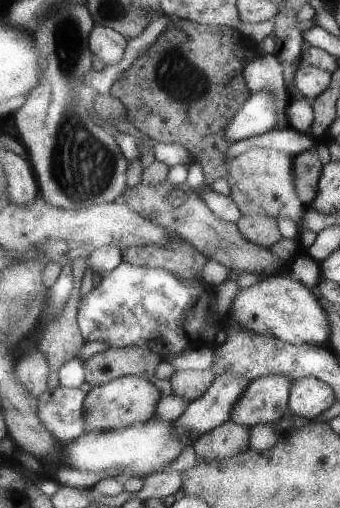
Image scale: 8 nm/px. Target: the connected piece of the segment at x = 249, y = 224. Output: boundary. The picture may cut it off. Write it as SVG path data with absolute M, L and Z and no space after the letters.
M241 216L236 224L249 241L264 248L269 248L282 239L275 216Z

